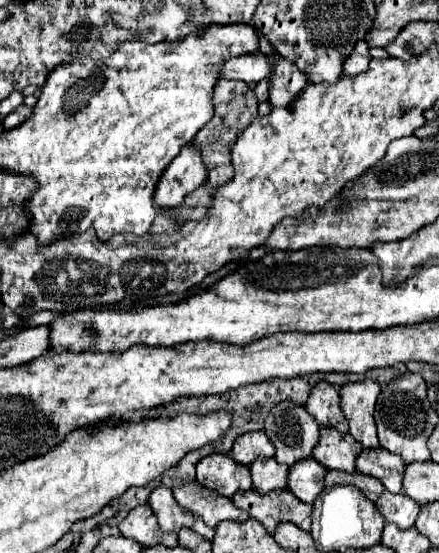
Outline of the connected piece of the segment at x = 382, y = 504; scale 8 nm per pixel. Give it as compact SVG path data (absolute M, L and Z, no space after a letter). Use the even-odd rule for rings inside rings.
M384 491L376 501L378 511L386 519L386 523L396 523L400 529L410 529L418 517L418 503L404 493L388 493Z

